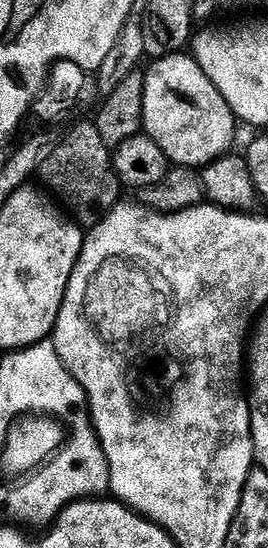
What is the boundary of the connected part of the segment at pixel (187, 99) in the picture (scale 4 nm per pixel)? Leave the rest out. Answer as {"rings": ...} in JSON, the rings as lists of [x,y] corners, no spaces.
{"rings":[[[174,54],[154,59],[145,72],[141,127],[144,135],[157,143],[174,165],[200,169],[226,155],[233,144],[233,131],[239,128],[221,92],[203,74],[189,54]]]}

